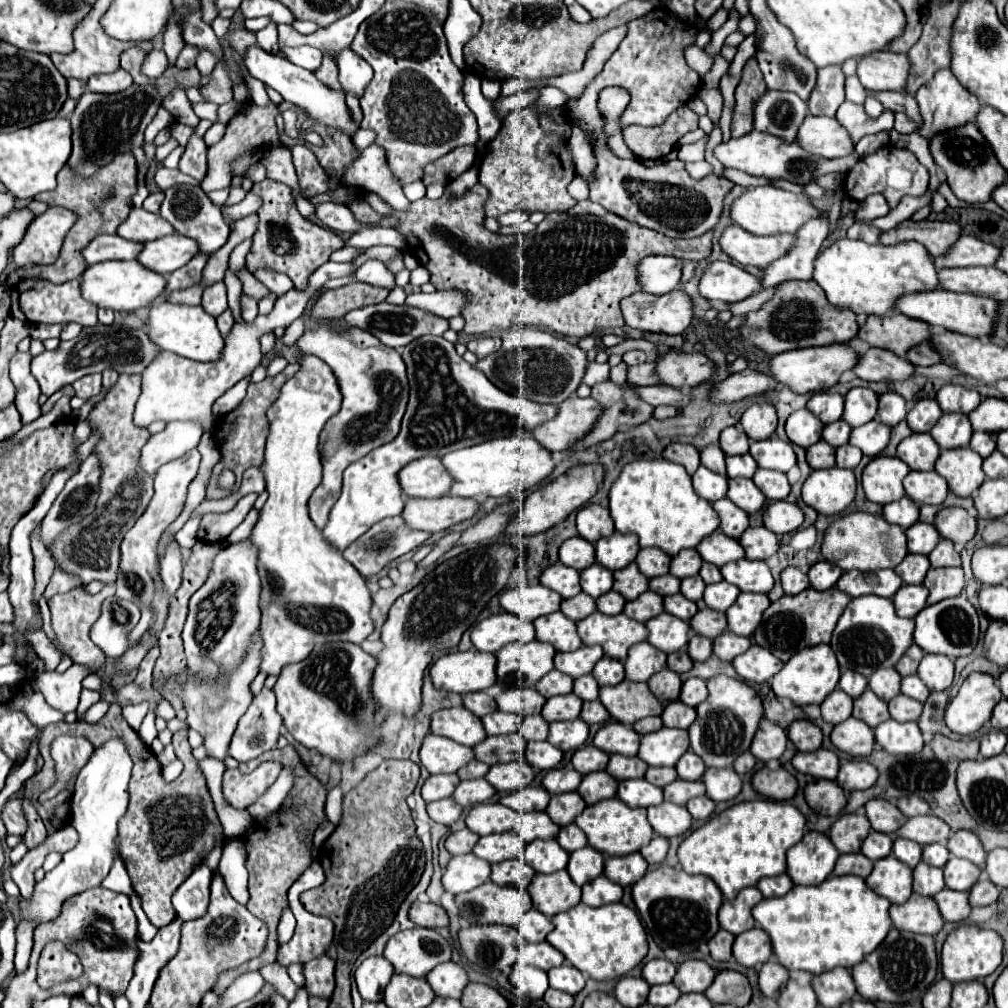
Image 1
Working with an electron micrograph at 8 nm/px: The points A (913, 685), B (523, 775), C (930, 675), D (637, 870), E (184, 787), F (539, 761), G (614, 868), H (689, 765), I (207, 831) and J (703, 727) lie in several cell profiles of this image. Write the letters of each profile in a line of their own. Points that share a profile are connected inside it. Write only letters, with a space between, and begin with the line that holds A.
A
B
C
D G
E I
F
H
J

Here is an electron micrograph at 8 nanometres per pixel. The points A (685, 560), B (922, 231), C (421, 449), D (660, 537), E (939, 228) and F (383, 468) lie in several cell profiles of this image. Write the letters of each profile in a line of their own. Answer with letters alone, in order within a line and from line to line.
A
B E
C F
D

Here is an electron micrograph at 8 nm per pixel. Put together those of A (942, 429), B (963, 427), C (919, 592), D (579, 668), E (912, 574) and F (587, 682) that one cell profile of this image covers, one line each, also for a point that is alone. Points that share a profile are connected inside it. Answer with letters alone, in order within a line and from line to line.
A B
C
D
E
F

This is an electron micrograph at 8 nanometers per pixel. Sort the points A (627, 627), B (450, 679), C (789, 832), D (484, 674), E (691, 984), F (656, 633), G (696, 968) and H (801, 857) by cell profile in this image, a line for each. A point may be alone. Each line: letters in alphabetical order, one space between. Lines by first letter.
A
B D
C
E G
F
H

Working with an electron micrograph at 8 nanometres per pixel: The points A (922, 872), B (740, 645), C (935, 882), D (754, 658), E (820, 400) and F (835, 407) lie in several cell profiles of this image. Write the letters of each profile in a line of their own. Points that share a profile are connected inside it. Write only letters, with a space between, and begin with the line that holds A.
A C
B
D
E F

